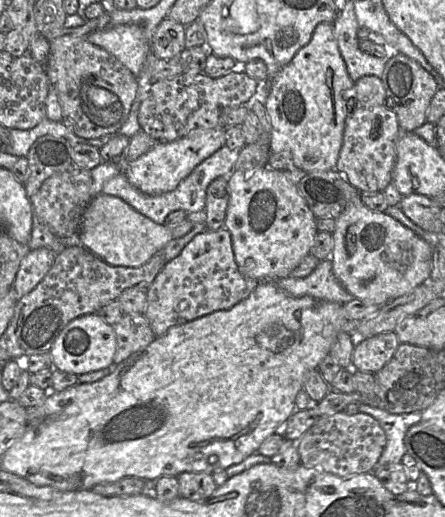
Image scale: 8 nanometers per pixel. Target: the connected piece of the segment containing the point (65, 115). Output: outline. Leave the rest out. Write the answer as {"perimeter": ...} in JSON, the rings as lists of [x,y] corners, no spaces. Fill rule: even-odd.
{"perimeter":[[[64,35],[50,41],[44,69],[50,88],[58,95],[62,123],[71,132],[85,139],[96,139],[120,131],[137,97],[138,81],[115,56],[90,43],[87,37]]]}

